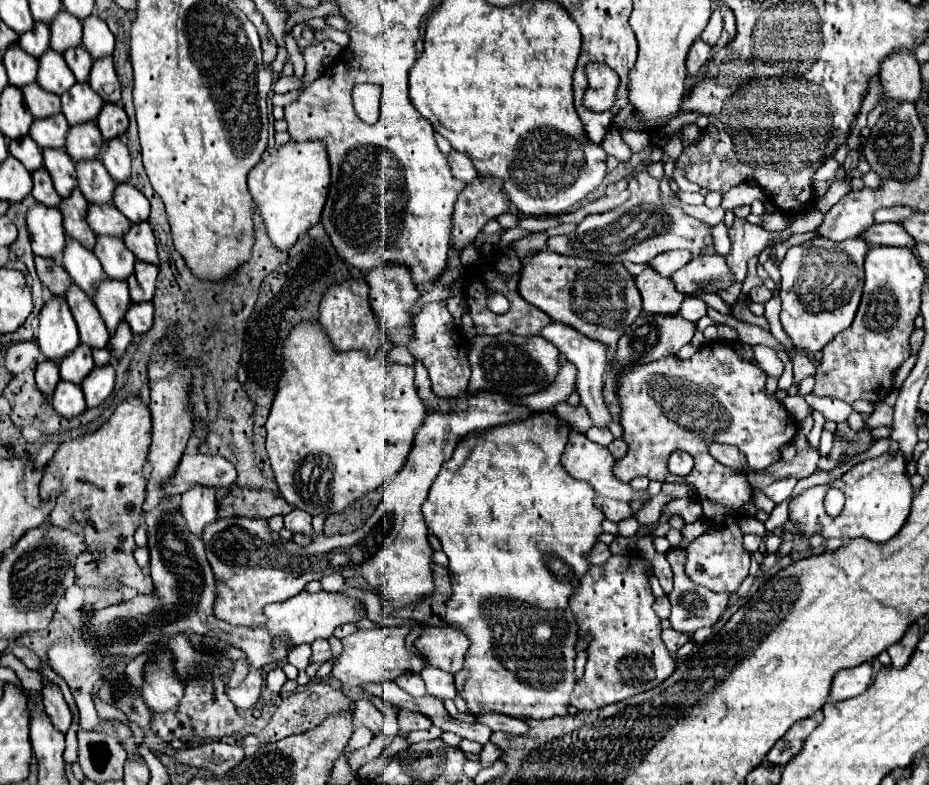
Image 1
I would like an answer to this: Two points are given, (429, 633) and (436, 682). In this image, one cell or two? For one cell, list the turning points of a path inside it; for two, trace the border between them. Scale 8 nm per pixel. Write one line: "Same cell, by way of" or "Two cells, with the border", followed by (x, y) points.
Two cells, with the border (428, 666), (436, 667), (437, 669), (442, 669), (443, 671), (447, 671), (447, 673), (450, 673), (454, 676)

